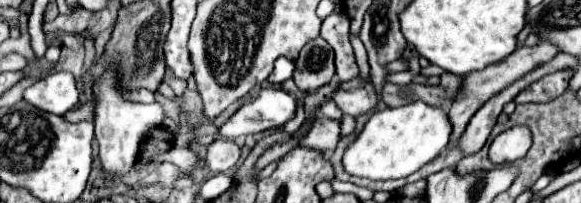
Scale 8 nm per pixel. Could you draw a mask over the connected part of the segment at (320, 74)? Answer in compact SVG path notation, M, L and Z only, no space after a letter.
M324 38L308 42L296 60L294 82L302 92L316 92L334 76L334 50Z

